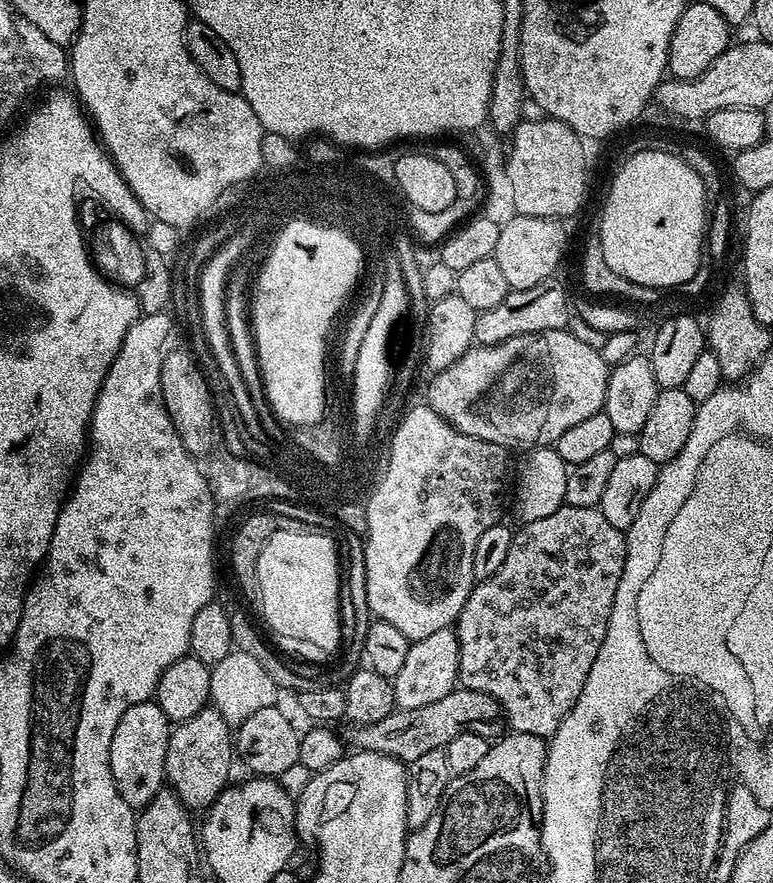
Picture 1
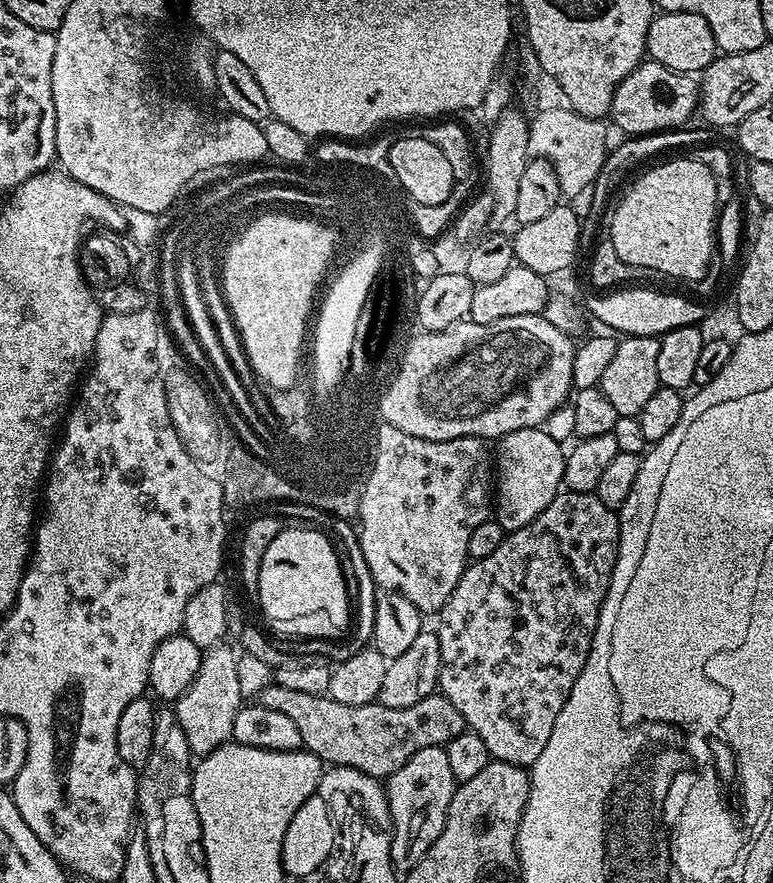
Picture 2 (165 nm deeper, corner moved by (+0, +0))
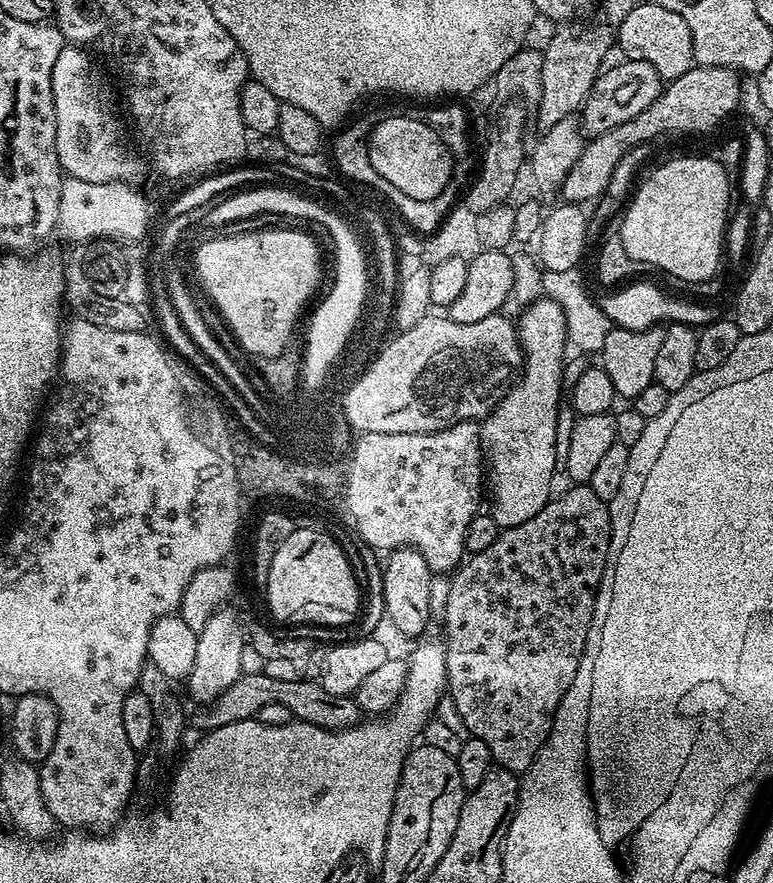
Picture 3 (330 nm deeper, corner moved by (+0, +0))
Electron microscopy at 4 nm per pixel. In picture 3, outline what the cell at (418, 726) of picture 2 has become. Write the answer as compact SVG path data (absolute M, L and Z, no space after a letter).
M264 671L249 676L241 675L216 700L211 701L196 716L196 724L200 730L211 730L230 726L234 722L242 722L255 718L258 710L270 702L282 702L286 710L297 721L313 724L319 728L351 728L361 719L362 713L352 696L335 696L330 694L315 680L306 682L282 682L279 678L270 678Z

